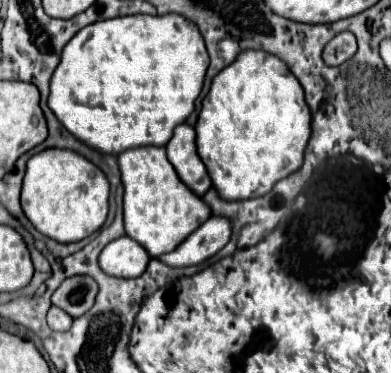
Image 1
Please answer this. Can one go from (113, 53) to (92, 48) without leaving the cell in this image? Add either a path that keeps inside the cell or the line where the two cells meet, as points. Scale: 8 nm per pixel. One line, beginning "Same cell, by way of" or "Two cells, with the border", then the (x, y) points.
Same cell, by way of (104, 44)

